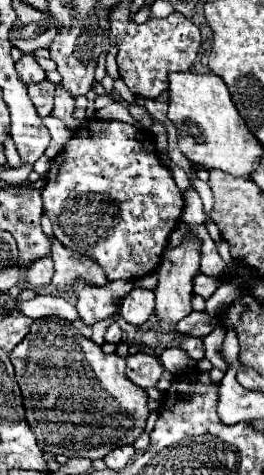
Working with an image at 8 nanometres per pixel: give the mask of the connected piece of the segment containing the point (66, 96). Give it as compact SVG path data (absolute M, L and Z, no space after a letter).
M56 85L56 105L54 105L52 115L58 117L58 119L62 119L62 121L66 121L68 127L70 127L72 131L76 131L78 125L80 125L80 121L76 121L76 119L72 117L72 111L74 111L74 99L70 97L70 93L68 93L64 87Z

